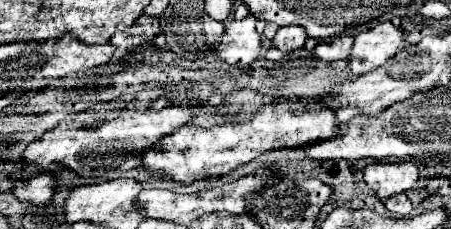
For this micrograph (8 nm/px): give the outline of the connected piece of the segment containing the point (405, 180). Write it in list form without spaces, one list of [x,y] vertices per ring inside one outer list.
[[[374,162],[364,168],[364,182],[376,192],[376,196],[388,198],[410,190],[418,182],[418,168],[412,162]]]

